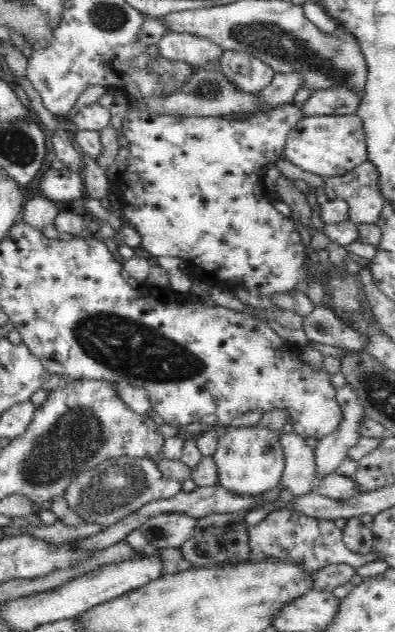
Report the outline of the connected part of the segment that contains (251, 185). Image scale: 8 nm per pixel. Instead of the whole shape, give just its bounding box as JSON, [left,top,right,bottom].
[120,103,317,296]

